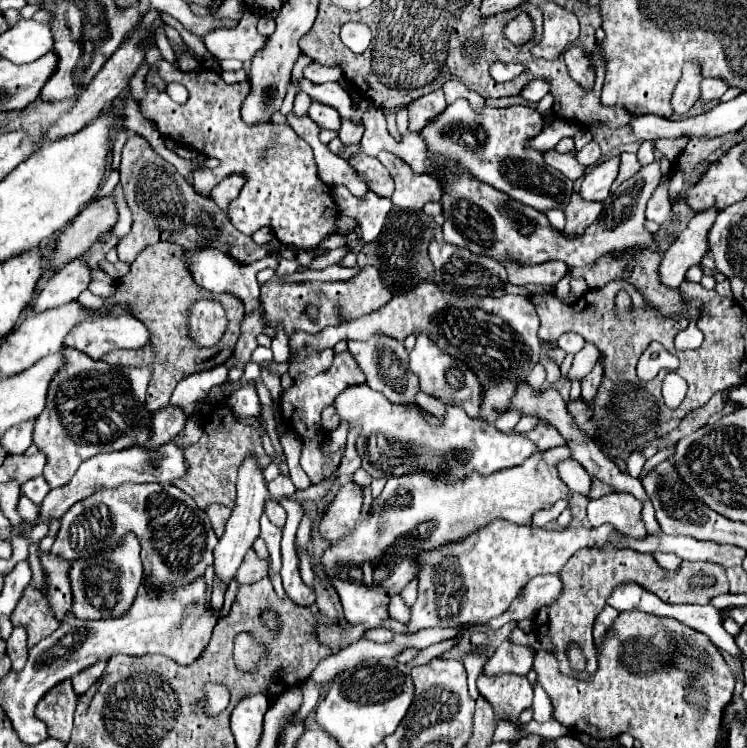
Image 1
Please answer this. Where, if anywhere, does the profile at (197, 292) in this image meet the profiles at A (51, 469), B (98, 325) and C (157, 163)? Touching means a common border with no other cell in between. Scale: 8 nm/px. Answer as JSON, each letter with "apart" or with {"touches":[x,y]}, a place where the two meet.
{"A":{"touches":[128,365]},"B":{"touches":[135,348]},"C":{"touches":[170,241]}}

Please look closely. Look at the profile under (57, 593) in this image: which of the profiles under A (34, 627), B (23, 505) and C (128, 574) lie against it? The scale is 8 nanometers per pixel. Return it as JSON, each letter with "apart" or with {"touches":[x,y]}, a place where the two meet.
{"A":{"touches":[50,608]},"B":"apart","C":{"touches":[71,586]}}

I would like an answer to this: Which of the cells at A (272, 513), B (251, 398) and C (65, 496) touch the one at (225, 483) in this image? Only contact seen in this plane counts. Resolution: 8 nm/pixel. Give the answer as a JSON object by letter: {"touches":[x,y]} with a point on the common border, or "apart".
{"A":"apart","B":{"touches":[232,411]},"C":{"touches":[187,469]}}

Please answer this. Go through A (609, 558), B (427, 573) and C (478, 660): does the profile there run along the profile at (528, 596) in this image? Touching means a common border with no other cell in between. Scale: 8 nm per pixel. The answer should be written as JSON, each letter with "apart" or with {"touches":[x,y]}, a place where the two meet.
{"A":{"touches":[555,599]},"B":{"touches":[519,594]},"C":"apart"}

